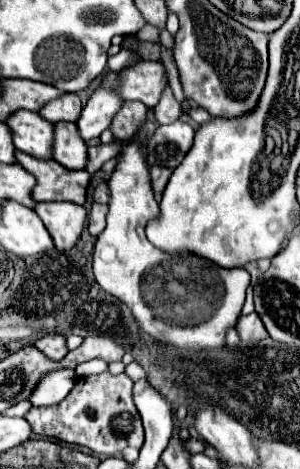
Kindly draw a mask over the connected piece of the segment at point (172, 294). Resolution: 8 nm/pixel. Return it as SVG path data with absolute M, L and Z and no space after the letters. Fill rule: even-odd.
M125 143L119 155L119 163L109 179L111 203L107 213L107 227L97 237L93 253L93 271L97 283L117 299L129 305L133 317L139 321L141 329L165 345L175 345L179 349L217 349L225 345L225 333L233 327L241 315L245 303L245 291L249 287L249 273L245 269L223 269L209 259L189 255L171 255L149 243L145 237L145 227L151 219L159 217L159 205L151 191L149 167L143 157L139 143Z

